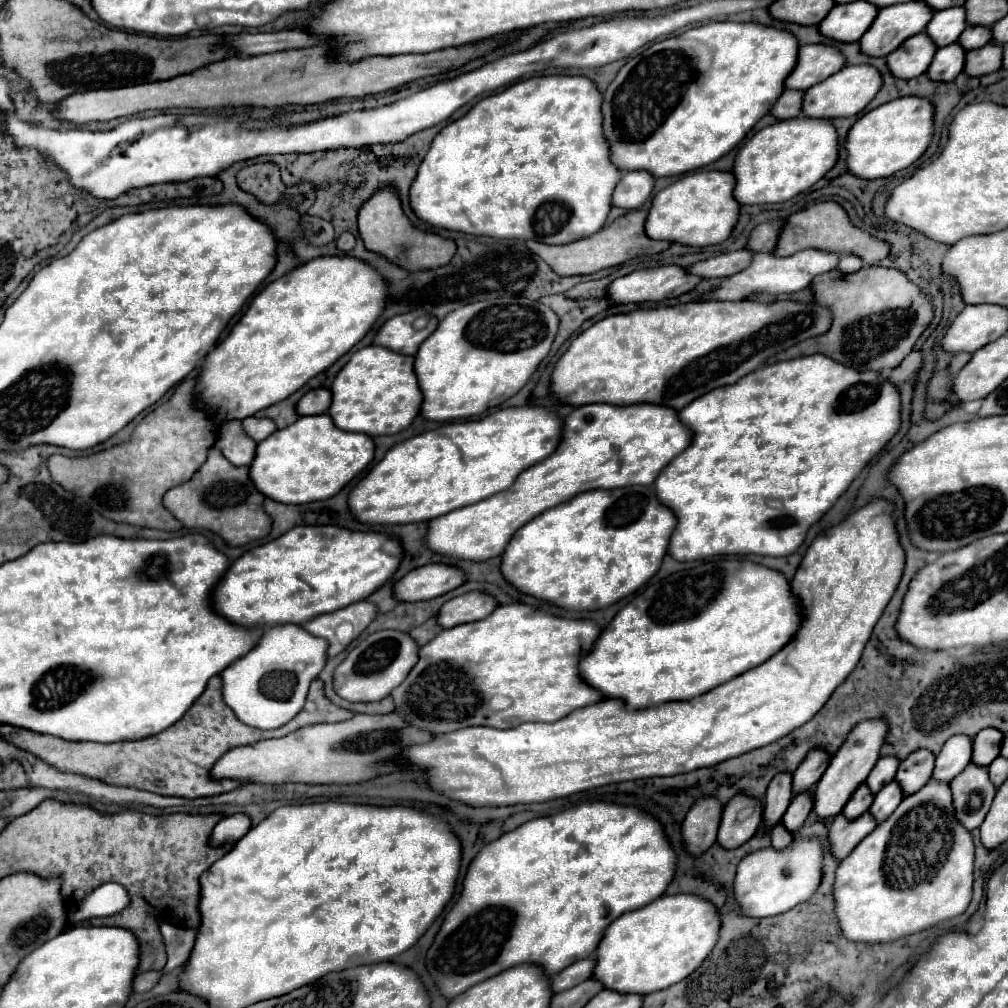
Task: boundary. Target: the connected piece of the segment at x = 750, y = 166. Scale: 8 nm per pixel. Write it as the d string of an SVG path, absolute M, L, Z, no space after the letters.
M798 116L780 120L756 132L740 150L734 162L736 200L746 204L786 202L816 184L838 162L838 132L832 120Z

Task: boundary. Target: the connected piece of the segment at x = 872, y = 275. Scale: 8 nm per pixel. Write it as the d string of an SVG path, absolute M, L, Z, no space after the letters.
M864 266L852 274L842 274L838 268L834 268L828 274L816 276L812 290L816 302L828 306L834 314L830 330L824 336L804 340L780 352L776 360L820 352L856 370L896 368L904 356L912 352L916 340L934 318L930 296L910 282L910 278L898 268Z

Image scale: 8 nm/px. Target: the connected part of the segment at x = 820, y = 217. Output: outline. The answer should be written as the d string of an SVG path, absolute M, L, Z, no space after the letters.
M834 200L828 202L818 202L802 212L796 212L788 218L780 242L776 246L776 256L790 256L798 250L804 248L820 248L820 250L830 250L830 252L840 252L840 254L858 254L864 264L878 264L882 258L890 254L890 244L884 240L878 240L870 236L868 232L856 228L848 216L848 212Z

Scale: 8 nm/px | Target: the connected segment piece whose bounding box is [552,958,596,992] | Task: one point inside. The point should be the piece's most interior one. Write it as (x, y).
(579, 971)

